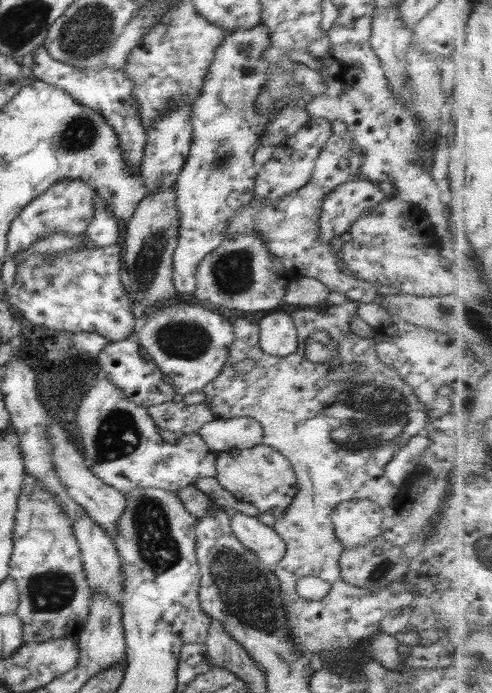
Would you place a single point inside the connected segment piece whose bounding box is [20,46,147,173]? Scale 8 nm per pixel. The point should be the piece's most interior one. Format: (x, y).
(108, 91)

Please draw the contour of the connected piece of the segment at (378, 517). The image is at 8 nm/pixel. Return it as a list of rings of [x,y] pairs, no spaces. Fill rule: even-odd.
[[[368,499],[340,502],[331,511],[336,538],[345,549],[364,546],[381,536],[383,507]]]

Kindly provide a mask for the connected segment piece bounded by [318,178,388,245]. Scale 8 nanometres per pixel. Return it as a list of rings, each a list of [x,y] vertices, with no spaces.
[[[358,178],[340,184],[324,197],[318,221],[319,240],[328,245],[334,236],[348,231],[359,216],[385,198],[388,196],[380,191],[377,182]]]

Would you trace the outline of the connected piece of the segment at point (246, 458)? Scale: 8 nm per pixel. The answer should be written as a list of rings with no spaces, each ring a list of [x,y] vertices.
[[[263,442],[244,450],[219,451],[215,459],[215,479],[238,500],[249,502],[260,513],[278,515],[292,502],[297,482],[289,460],[275,448]]]

